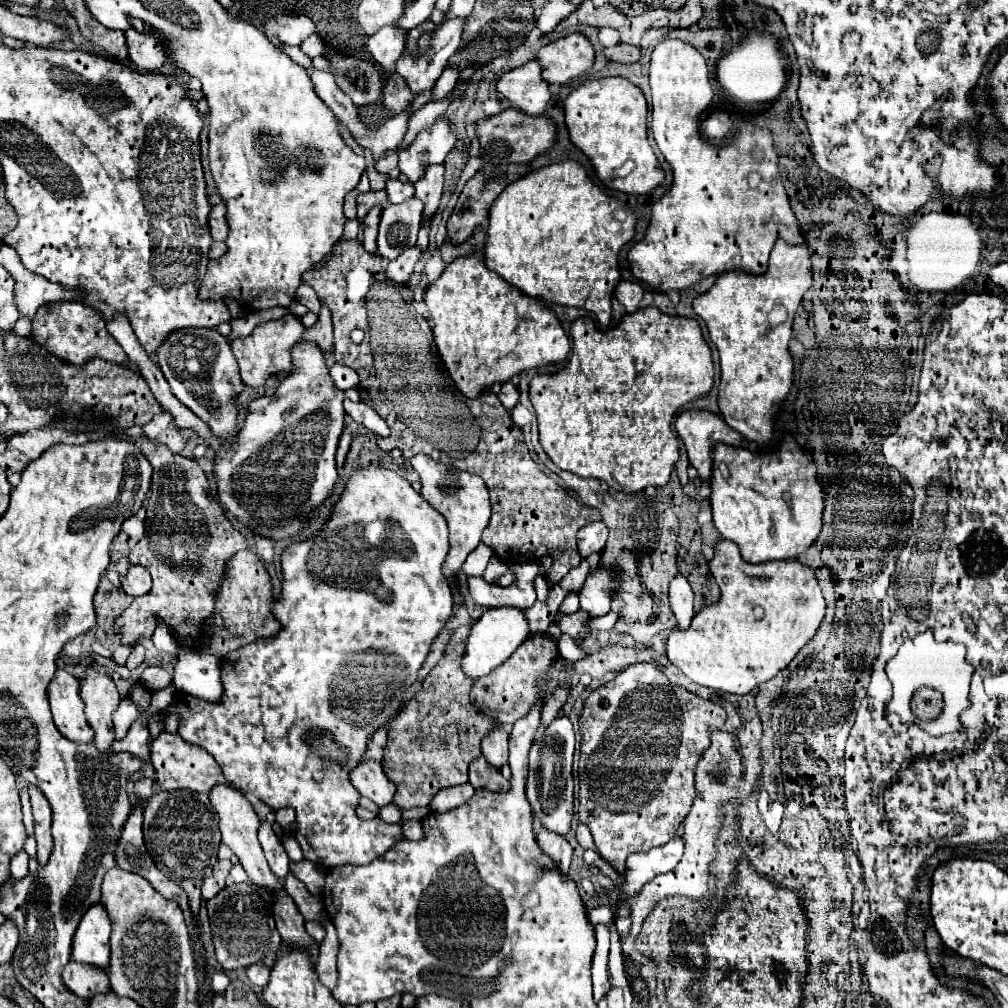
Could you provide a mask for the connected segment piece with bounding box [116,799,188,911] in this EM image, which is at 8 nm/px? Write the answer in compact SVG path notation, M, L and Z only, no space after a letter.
M134 799L130 815L120 831L120 837L118 837L116 867L142 875L148 883L152 883L152 887L160 895L164 895L166 899L174 899L176 903L180 903L182 909L188 911L188 907L186 907L188 899L186 899L186 893L182 891L182 887L178 887L174 881L166 879L156 869L152 857L148 855L148 851L144 847L144 837L142 837L142 819L144 819L144 809L142 809L140 801Z

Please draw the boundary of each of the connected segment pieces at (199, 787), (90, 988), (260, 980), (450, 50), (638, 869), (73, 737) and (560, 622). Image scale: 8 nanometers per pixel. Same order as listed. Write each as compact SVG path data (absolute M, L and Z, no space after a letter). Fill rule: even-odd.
M166 731L160 733L158 739L152 741L150 761L154 765L160 789L190 789L190 791L198 791L198 793L208 793L214 785L226 783L216 759L202 747L186 743L180 735L172 735Z
M74 961L64 967L62 983L82 999L90 999L92 995L104 993L108 989L108 977L104 975L104 971Z
M258 963L258 965L252 965L246 969L246 975L248 979L252 981L252 985L258 985L258 987L266 987L268 981L270 981L270 967Z
M446 19L440 27L436 27L434 31L424 31L424 35L418 39L418 55L410 55L408 51L402 53L402 57L396 63L396 71L406 79L408 87L412 89L414 95L420 95L422 91L430 89L432 83L440 77L440 73L444 71L448 59L458 51L460 47L460 35L462 29L466 25L468 19Z
M678 833L670 843L660 845L656 849L650 849L646 853L636 853L628 857L626 873L624 873L624 885L620 889L620 897L634 895L642 889L644 883L654 879L660 873L672 871L684 853L684 839Z
M58 669L48 687L48 699L58 731L70 741L90 743L94 731L84 717L84 703L80 699L80 683L66 669Z
M576 611L576 613L556 614L554 618L554 625L562 631L562 633L568 633L572 639L576 637L586 637L590 633L590 627L588 627L588 621L594 619L592 615L586 615L586 611Z

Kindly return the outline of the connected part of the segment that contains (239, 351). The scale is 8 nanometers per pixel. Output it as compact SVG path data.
M278 319L262 323L244 339L238 339L232 343L232 351L240 365L240 377L250 387L260 387L266 383L266 379L274 373L286 373L290 371L290 347L302 337L304 325L298 319Z

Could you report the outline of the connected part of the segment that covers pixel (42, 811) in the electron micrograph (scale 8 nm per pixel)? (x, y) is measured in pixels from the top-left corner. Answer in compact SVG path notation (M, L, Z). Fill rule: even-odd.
M30 787L30 801L32 801L32 813L34 813L34 837L38 843L38 865L44 867L50 859L50 851L52 851L52 833L50 833L50 825L52 825L52 811L50 805L46 801L46 797L36 789Z

